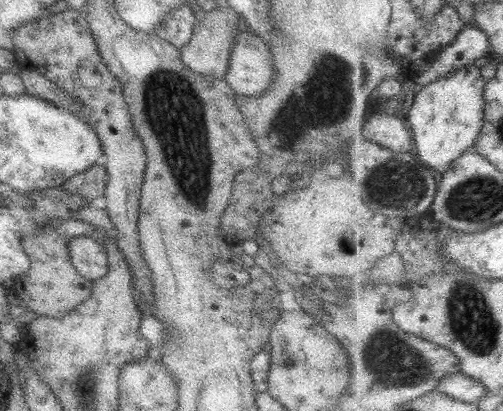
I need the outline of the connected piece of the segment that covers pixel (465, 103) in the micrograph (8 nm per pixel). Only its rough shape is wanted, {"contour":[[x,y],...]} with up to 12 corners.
{"contour":[[480,63],[416,93],[414,151],[443,175],[486,124]]}

